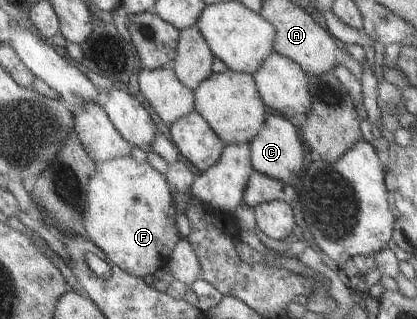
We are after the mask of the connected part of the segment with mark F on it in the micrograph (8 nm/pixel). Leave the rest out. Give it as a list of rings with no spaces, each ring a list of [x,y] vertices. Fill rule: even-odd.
[[[125,156],[95,163],[95,173],[86,187],[86,207],[82,213],[82,234],[108,257],[107,262],[119,266],[129,275],[138,278],[153,275],[168,263],[170,253],[181,236],[175,226],[177,208],[165,175],[149,163],[138,163],[132,156]]]

